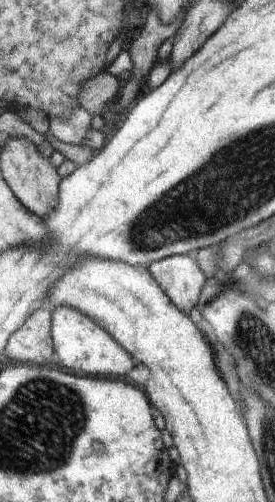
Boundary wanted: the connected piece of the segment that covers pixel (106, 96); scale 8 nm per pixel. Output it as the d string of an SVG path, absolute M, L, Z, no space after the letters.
M103 71L83 84L81 94L79 94L80 106L87 112L91 112L93 116L101 115L110 107L118 89L117 78Z

